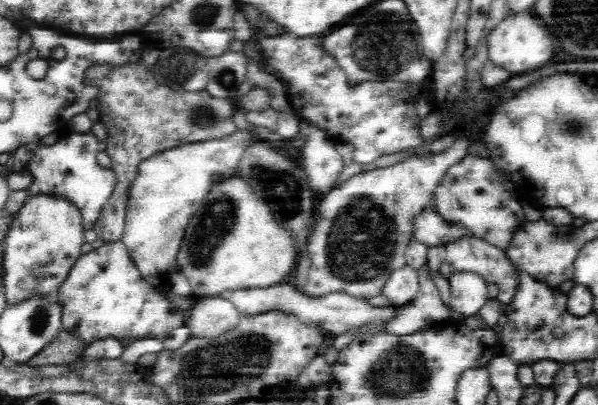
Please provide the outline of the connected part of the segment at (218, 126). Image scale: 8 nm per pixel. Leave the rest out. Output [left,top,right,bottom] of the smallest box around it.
[85,61,238,243]

